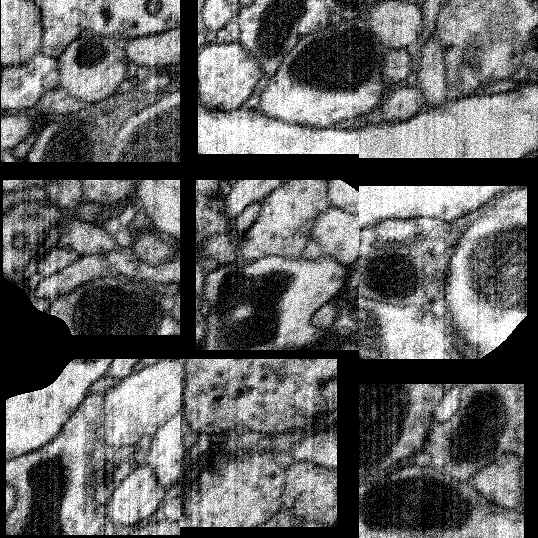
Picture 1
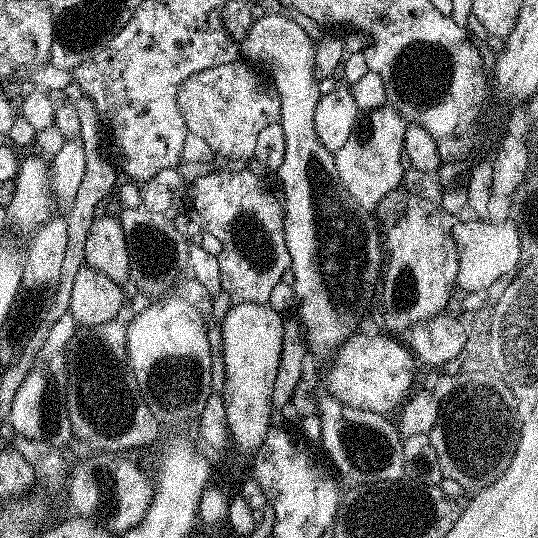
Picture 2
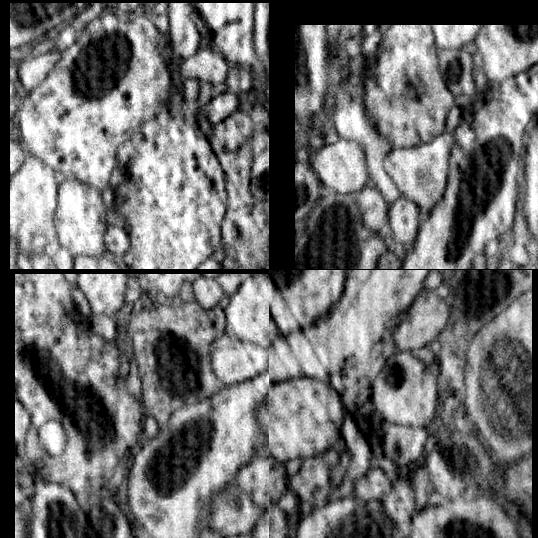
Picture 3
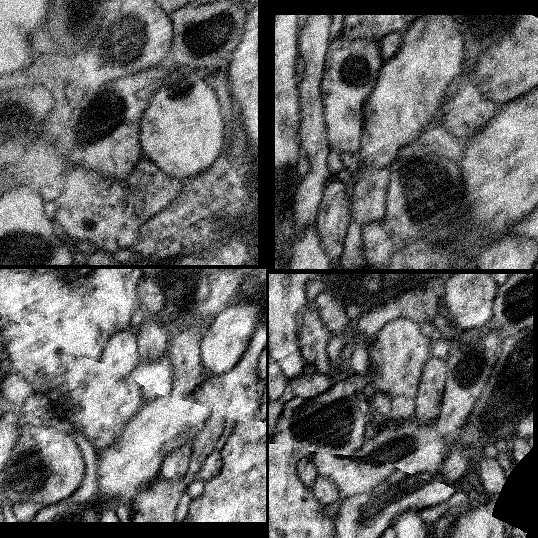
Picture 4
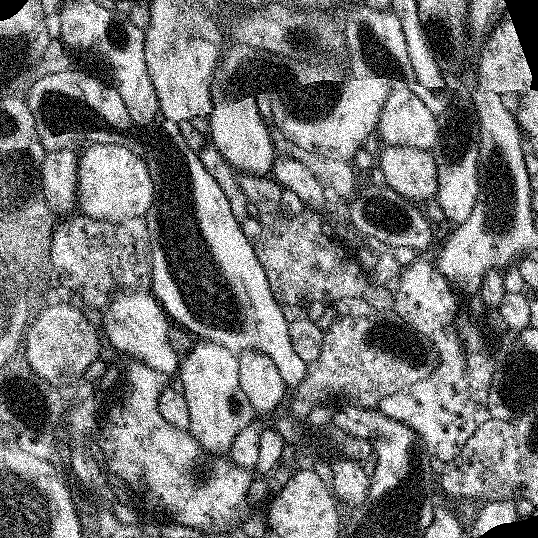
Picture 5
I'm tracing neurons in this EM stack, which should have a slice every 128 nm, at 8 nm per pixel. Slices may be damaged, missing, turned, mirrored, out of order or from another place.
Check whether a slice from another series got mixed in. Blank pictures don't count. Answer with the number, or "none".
none

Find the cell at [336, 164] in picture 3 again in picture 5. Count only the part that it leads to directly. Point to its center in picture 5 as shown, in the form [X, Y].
[260, 381]

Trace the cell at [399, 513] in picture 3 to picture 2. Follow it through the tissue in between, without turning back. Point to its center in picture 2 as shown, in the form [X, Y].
[421, 414]

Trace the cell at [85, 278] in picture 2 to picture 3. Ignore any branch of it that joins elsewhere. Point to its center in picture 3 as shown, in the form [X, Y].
[104, 284]

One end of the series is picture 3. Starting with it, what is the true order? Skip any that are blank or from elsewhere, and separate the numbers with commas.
3, 1, 2, 5, 4

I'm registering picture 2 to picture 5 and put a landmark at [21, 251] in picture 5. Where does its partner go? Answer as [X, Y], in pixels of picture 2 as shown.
[493, 348]

